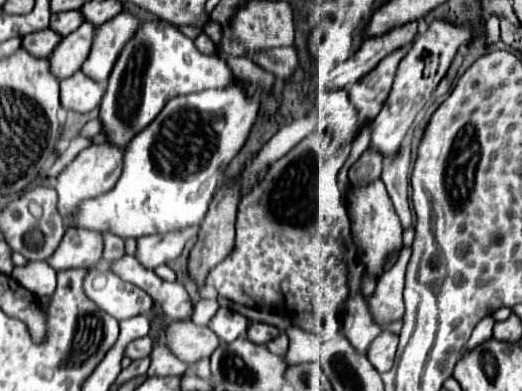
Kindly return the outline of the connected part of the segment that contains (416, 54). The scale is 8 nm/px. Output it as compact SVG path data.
M433 21L423 35L415 37L411 49L407 51L407 55L399 63L397 75L393 81L393 89L391 89L383 109L369 125L369 129L371 129L369 147L371 149L377 149L381 155L397 153L397 149L399 149L405 133L409 131L415 115L423 109L423 105L431 97L431 91L437 87L437 83L447 73L451 59L457 53L457 47L463 43L469 43L469 39L471 39L471 29L455 27L447 21Z

